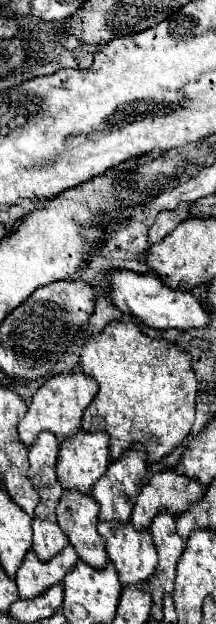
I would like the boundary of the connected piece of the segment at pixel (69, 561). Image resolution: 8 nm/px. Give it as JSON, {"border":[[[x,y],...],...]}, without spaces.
{"border":[[[66,546],[58,556],[42,564],[36,554],[30,550],[22,562],[22,566],[16,572],[16,584],[20,590],[20,598],[32,600],[40,594],[44,594],[54,584],[62,582],[62,578],[74,570],[78,562],[78,554],[72,546]]]}

